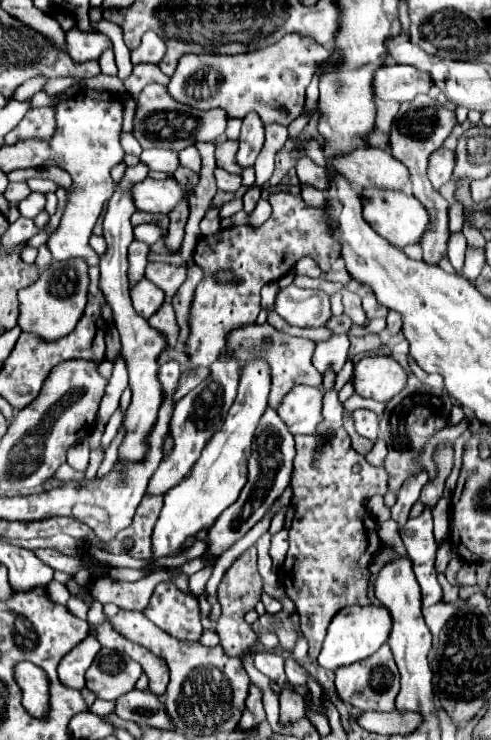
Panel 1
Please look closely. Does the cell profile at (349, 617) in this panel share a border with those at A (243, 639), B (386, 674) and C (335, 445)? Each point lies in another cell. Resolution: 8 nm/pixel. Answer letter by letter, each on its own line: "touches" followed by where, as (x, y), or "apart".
A: apart
B: touches (361, 659)
C: touches (332, 618)

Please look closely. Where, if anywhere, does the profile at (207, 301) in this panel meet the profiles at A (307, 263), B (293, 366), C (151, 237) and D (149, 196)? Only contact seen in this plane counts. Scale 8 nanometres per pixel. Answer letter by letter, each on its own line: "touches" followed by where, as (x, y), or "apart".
A: touches (312, 259)
B: touches (232, 330)
C: apart
D: apart

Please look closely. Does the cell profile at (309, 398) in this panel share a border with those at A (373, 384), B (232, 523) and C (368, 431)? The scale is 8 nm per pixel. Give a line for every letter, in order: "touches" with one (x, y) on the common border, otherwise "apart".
A: apart
B: touches (284, 422)
C: apart

